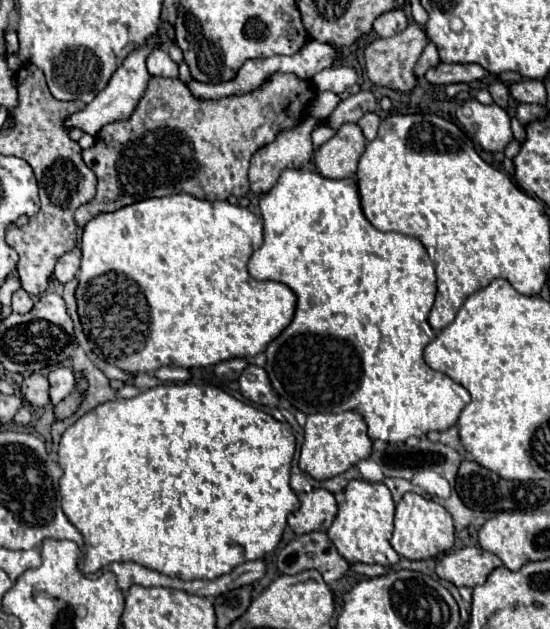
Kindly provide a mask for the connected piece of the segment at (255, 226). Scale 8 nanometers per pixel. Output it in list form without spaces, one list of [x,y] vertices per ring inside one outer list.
[[[172,194],[164,198],[150,198],[142,202],[134,202],[132,206],[124,206],[112,214],[100,214],[90,220],[82,232],[82,266],[78,272],[80,286],[76,290],[78,314],[84,326],[84,334],[102,360],[122,368],[124,372],[154,372],[162,366],[180,366],[180,368],[204,368],[214,366],[218,362],[230,358],[252,358],[266,350],[266,346],[280,336],[280,332],[292,322],[296,310],[296,294],[282,282],[260,282],[248,274],[248,260],[254,252],[253,245],[263,243],[263,220],[250,212],[248,208],[234,206],[230,202],[208,202],[198,200],[190,194]]]

